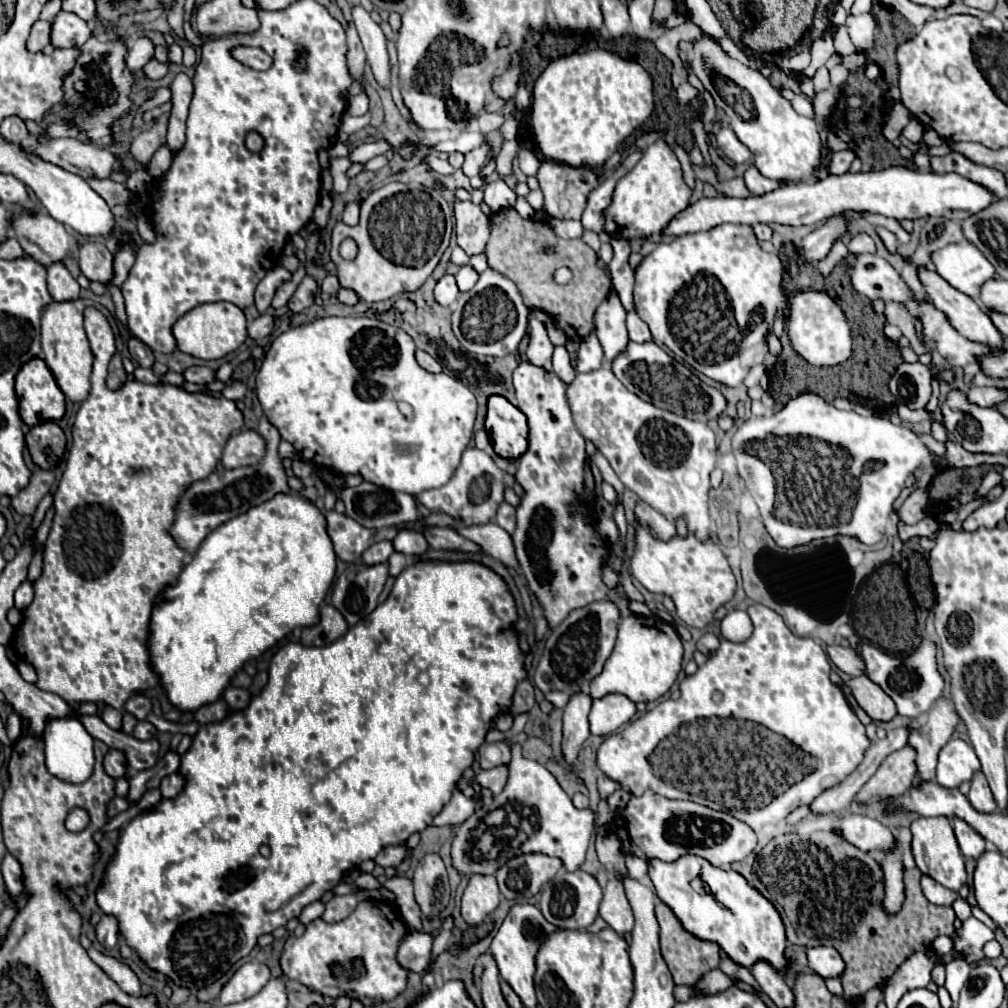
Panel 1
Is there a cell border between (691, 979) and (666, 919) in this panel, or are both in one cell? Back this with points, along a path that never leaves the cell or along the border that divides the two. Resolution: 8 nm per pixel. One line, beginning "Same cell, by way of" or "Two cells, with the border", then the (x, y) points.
Same cell, by way of (688, 976), (684, 955)

